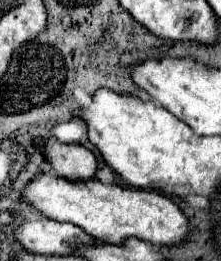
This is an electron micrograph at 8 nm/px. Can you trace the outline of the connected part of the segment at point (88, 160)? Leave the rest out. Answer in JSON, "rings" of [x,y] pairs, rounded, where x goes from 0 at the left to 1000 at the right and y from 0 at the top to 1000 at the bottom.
{"rings":[[[249,525],[195,540],[204,609],[240,632],[267,678],[312,693],[403,693],[439,686],[439,602],[376,556],[294,556]]]}

